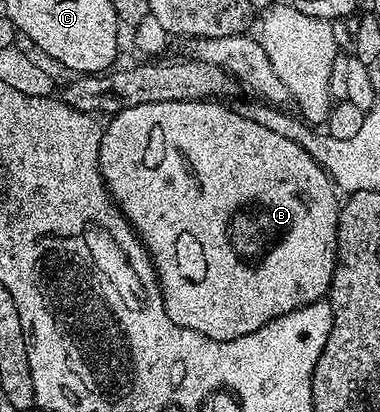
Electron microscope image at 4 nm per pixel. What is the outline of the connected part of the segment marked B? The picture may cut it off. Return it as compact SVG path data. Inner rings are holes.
M220 101L143 103L122 109L111 116L107 123L100 136L100 172L112 199L127 219L128 226L152 258L156 280L160 282L160 292L164 298L164 308L174 325L194 329L194 333L202 333L214 341L234 341L238 337L246 337L246 333L262 329L262 325L294 309L317 303L327 296L336 268L336 238L341 204L338 199L336 203L338 191L331 176L301 145L286 140L281 134L255 121L240 117L232 111L231 106Z

